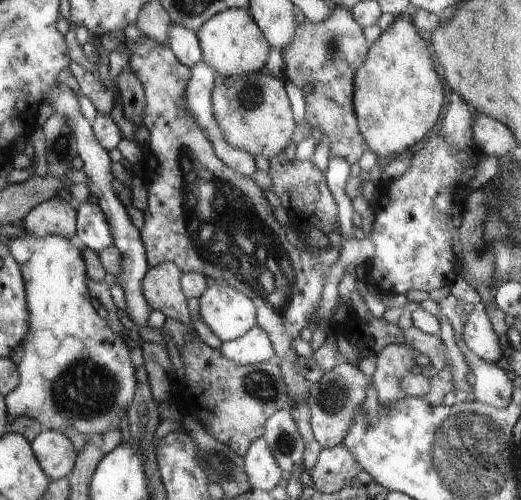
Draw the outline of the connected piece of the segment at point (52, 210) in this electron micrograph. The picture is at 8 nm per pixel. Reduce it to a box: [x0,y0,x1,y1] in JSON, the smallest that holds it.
[24,197,75,240]

